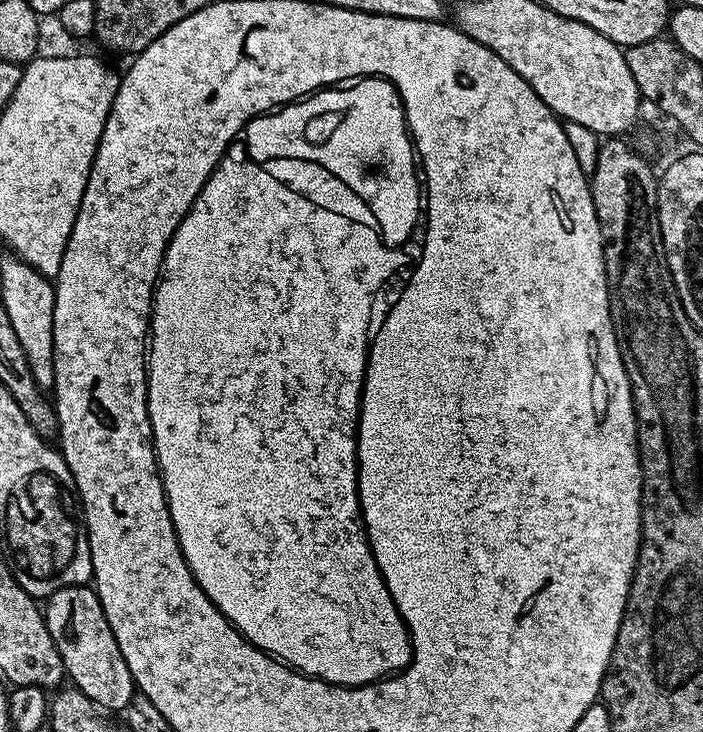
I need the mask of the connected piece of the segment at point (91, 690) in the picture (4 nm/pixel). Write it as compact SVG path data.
M66 586L47 597L43 613L50 637L54 638L61 662L64 663L64 672L72 679L69 681L82 690L86 698L94 701L97 708L123 713L134 695L132 675L130 666L126 666L126 658L122 658L117 629L113 621L112 624L108 621L99 594L92 586Z

